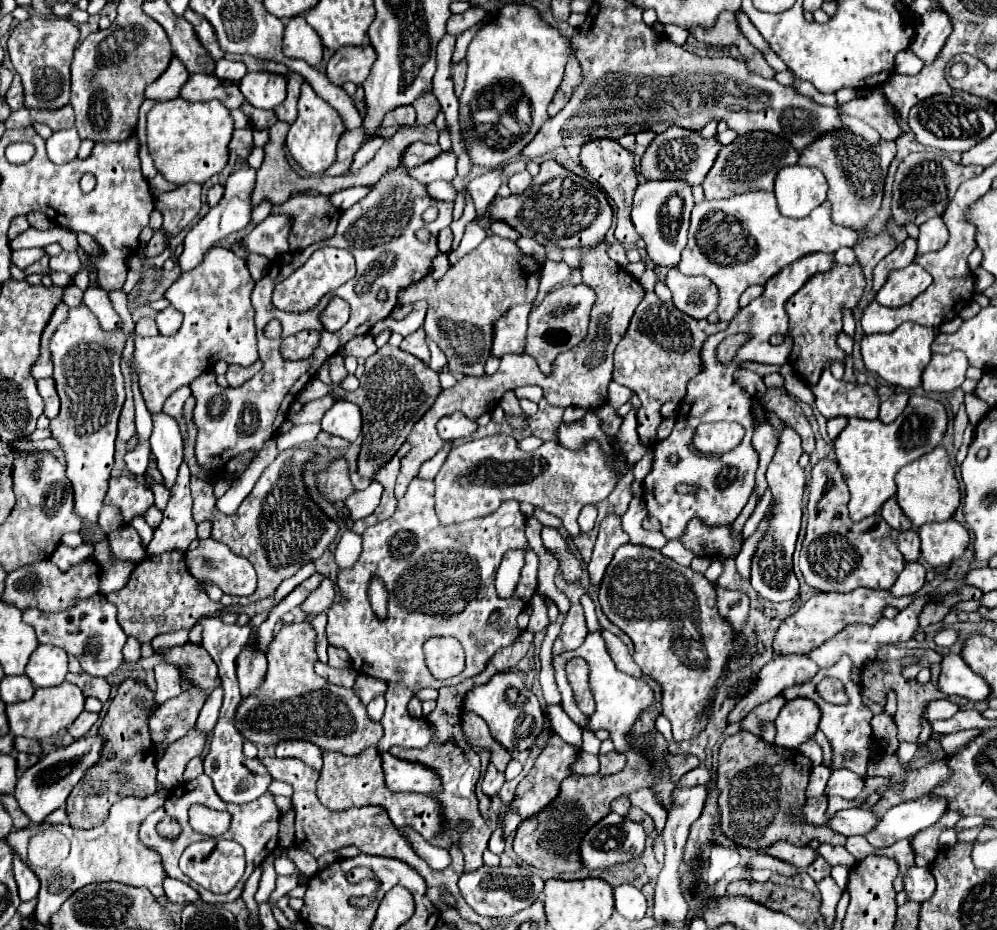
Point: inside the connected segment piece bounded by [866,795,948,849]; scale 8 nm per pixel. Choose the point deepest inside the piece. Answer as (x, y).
(904, 820)

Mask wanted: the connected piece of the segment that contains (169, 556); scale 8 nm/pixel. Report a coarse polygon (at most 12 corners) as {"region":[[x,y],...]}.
{"region":[[182,551],[144,557],[106,597],[124,633],[150,643],[224,609]]}

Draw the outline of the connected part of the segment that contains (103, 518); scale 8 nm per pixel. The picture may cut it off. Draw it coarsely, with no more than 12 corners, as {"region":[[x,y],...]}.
{"region":[[104,505],[98,517],[100,527],[110,533],[122,527],[116,507]]}

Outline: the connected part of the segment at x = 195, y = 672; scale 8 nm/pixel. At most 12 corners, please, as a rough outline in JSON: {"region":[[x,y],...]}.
{"region":[[202,645],[162,651],[168,663],[188,661],[188,679],[212,693],[220,685],[216,663]]}

